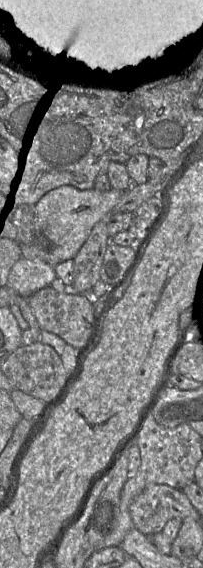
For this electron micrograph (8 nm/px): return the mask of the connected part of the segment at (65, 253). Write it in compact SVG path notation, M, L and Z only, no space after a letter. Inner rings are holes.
M63 185L45 194L35 206L34 226L47 240L48 246L22 246L22 256L29 260L41 260L55 267L73 259L89 237L94 226L112 212L126 191L111 189L106 192L95 188L81 190Z

